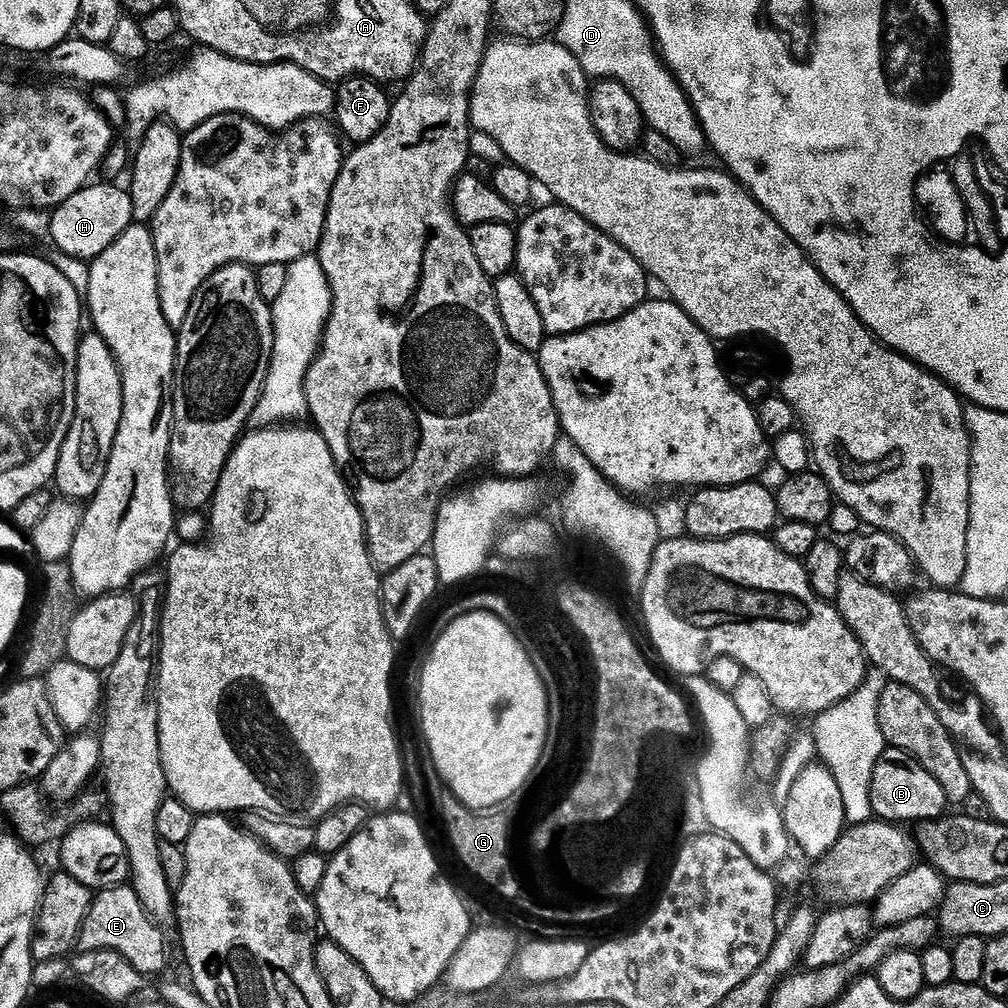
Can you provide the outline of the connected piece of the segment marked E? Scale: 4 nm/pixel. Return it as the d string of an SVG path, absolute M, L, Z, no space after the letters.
M131 886L105 888L95 893L92 909L82 926L79 947L85 952L119 952L124 960L152 978L155 972L162 971L168 964L168 940L156 924L159 923L148 915Z

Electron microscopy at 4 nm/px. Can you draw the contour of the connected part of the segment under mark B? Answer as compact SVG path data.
M885 747L874 766L874 778L870 782L870 802L873 813L885 822L939 820L950 808L942 786L934 782L933 776L910 754L889 747Z

